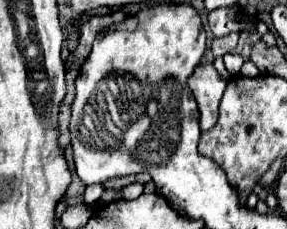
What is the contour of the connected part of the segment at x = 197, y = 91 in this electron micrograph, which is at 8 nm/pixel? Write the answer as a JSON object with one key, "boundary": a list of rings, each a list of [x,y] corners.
{"boundary":[[[201,63],[195,67],[195,71],[187,79],[187,83],[199,105],[201,131],[207,131],[209,127],[213,127],[217,123],[219,103],[221,103],[227,81],[217,73],[213,63]]]}

